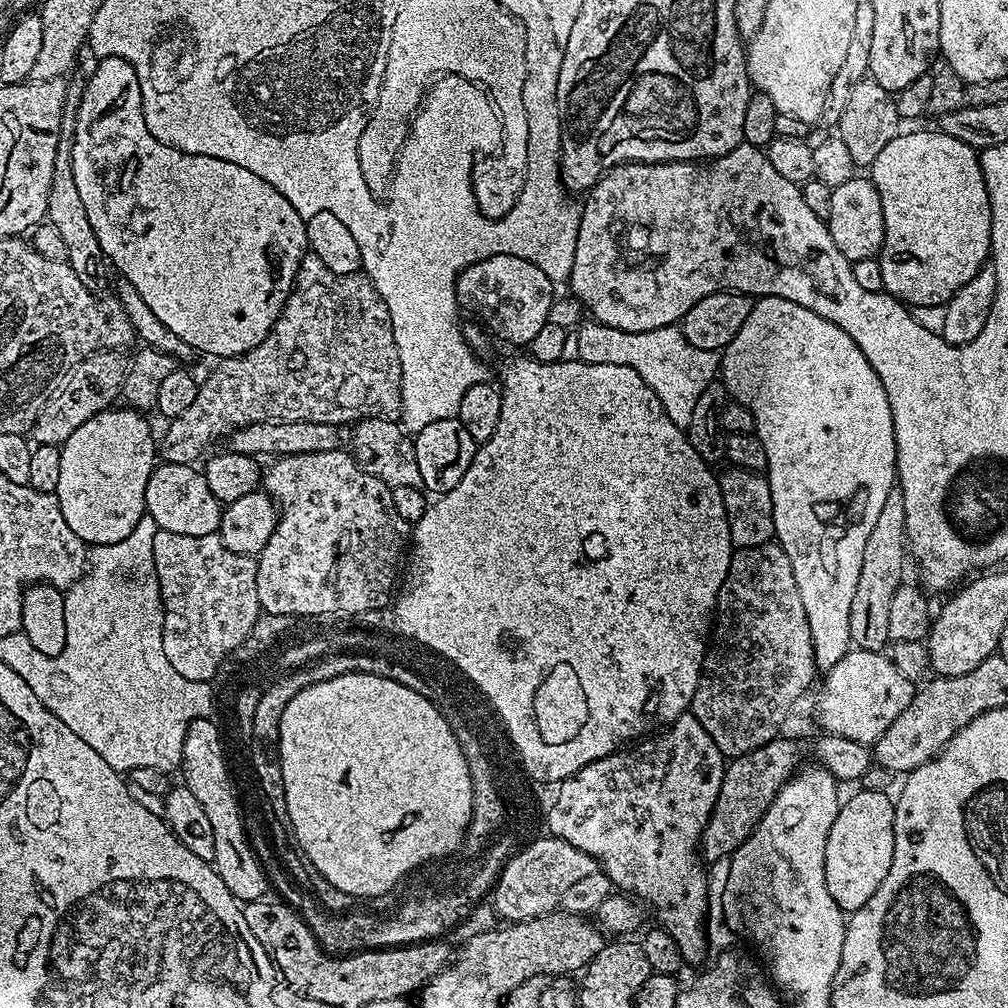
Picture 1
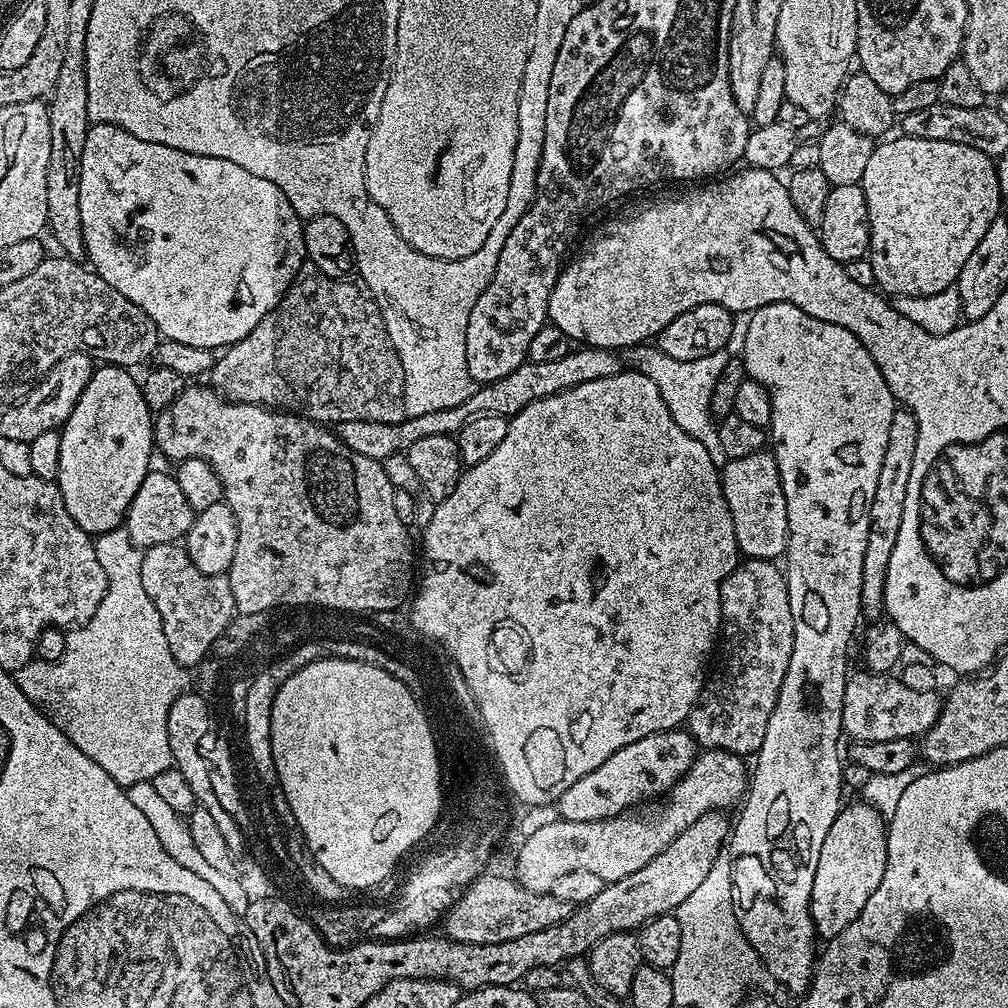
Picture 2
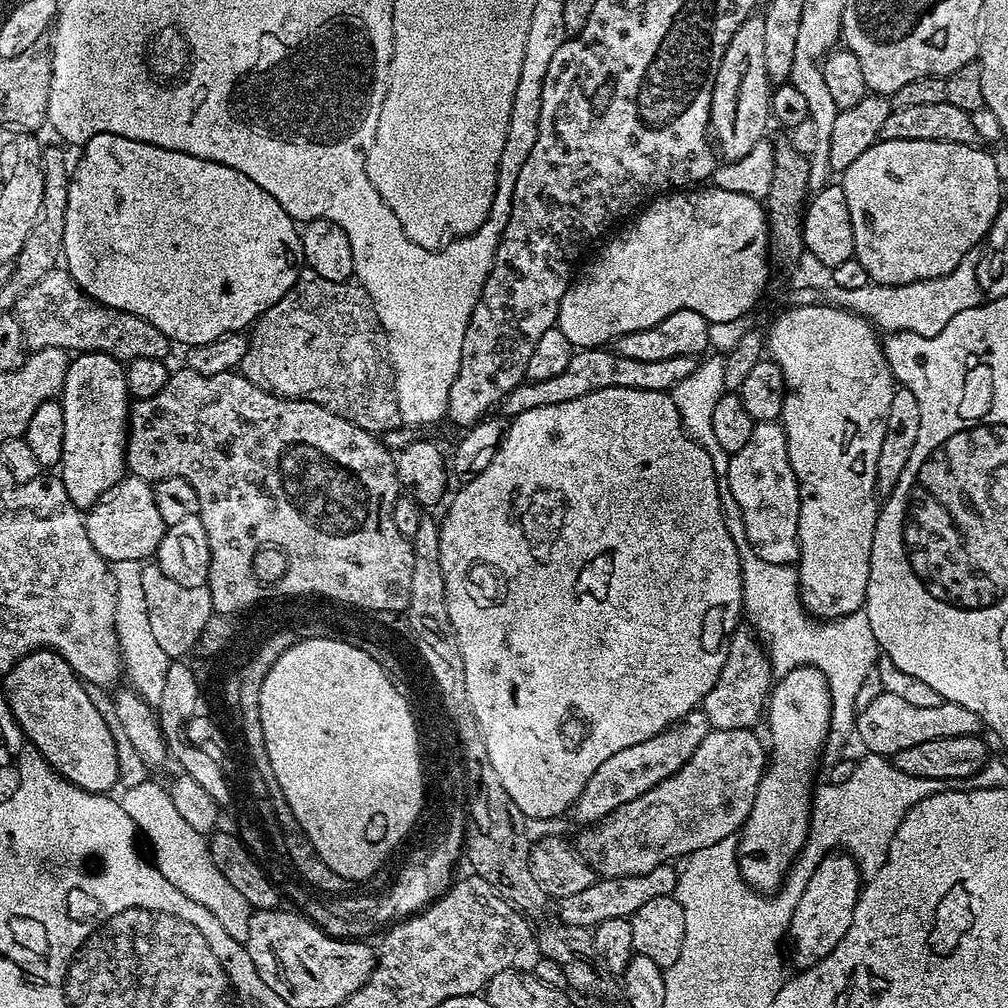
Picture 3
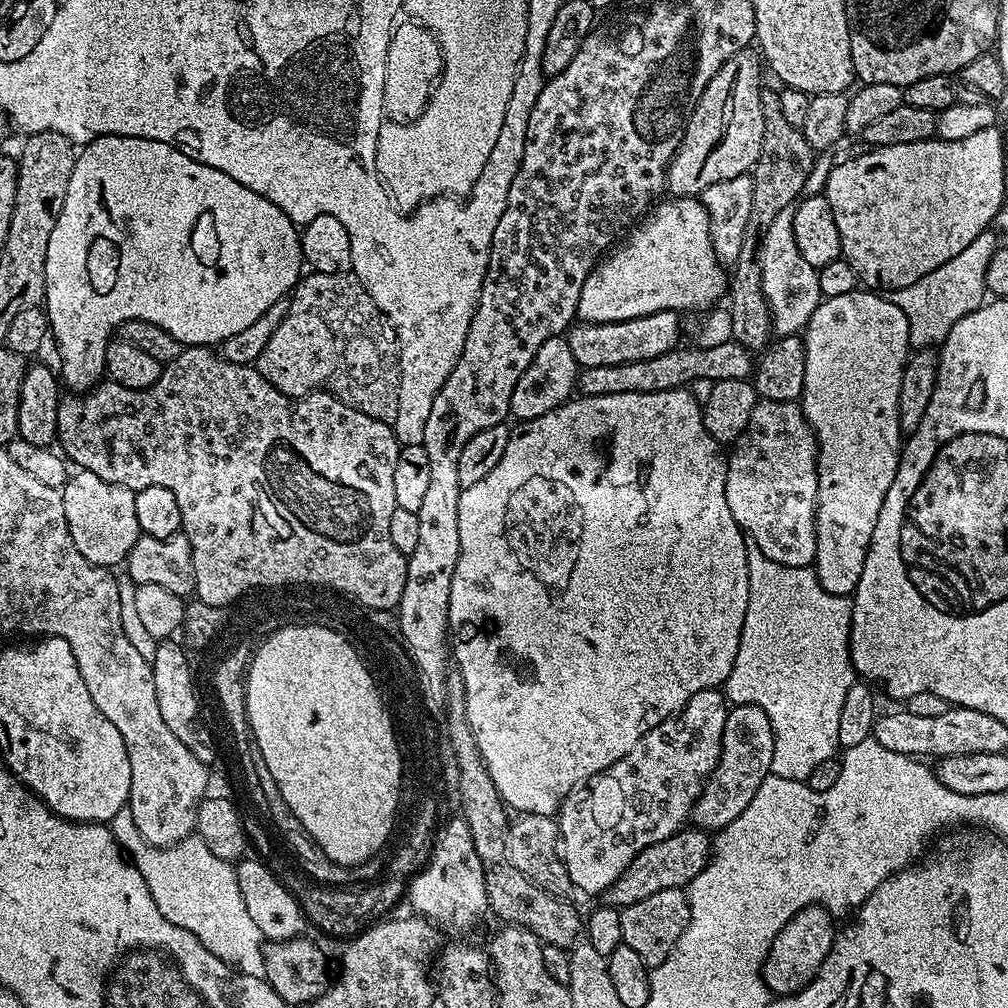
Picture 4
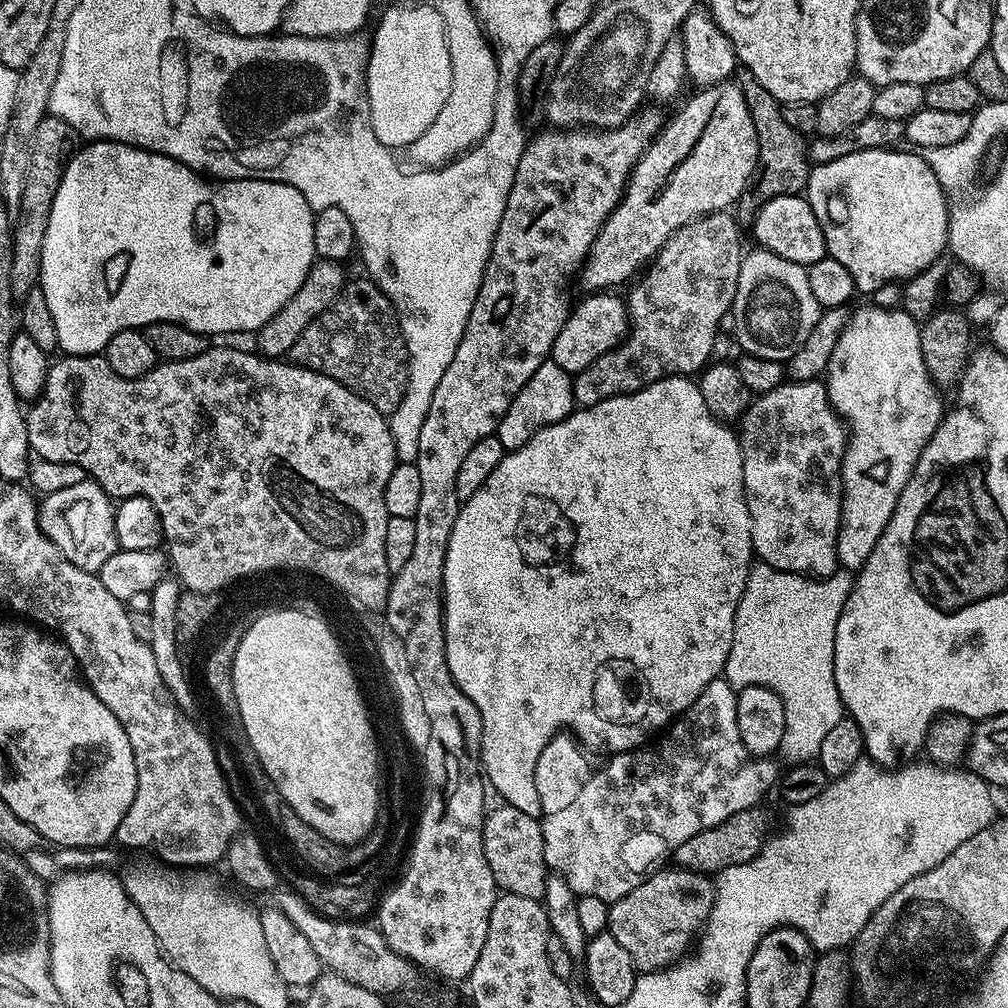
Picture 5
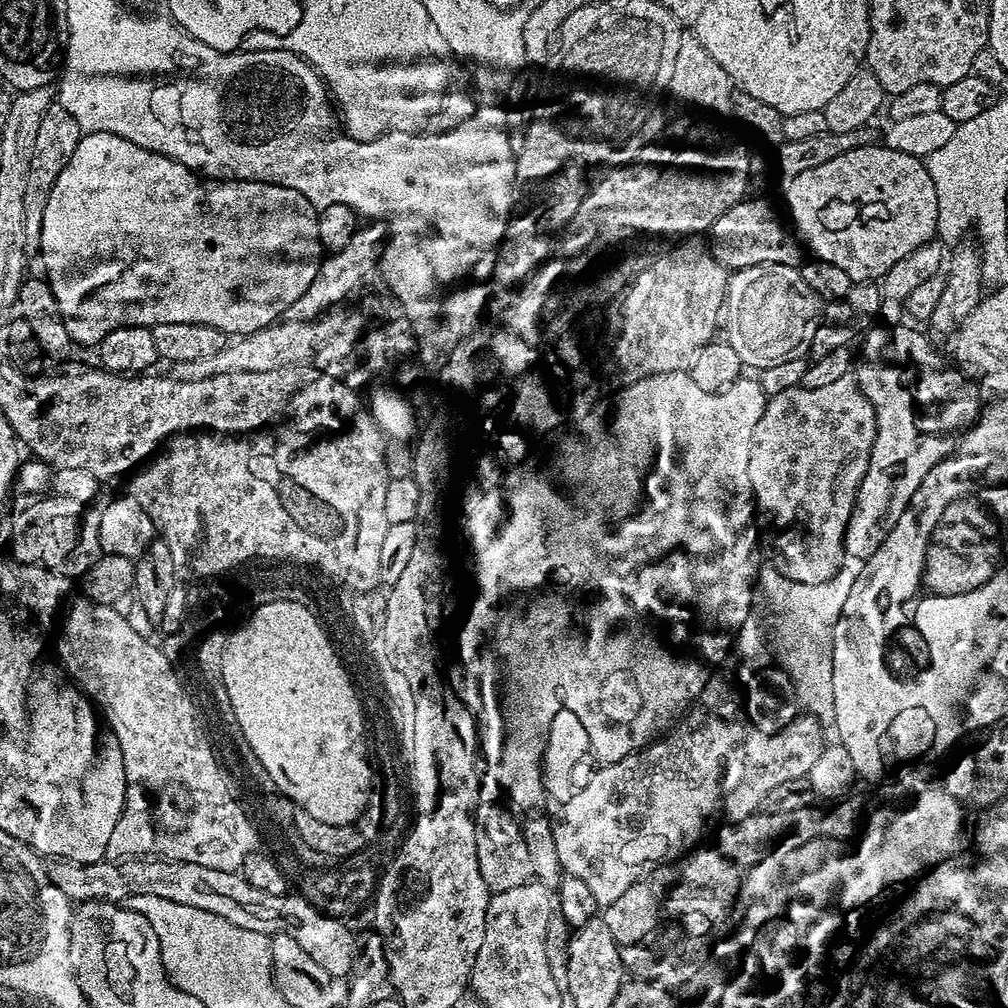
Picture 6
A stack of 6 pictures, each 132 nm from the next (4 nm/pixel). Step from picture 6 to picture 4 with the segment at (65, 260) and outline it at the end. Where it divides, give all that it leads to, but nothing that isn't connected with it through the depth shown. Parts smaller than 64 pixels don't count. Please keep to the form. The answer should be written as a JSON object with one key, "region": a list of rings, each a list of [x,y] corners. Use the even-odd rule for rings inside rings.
{"region":[[[99,136],[79,149],[74,162],[74,174],[70,174],[70,187],[66,189],[62,214],[58,214],[54,234],[50,234],[50,246],[46,246],[43,307],[48,314],[51,339],[56,339],[56,348],[60,351],[59,375],[63,383],[67,387],[69,384],[72,387],[69,389],[76,394],[83,394],[96,387],[105,375],[104,365],[100,362],[80,364],[80,352],[104,353],[109,340],[113,339],[114,333],[127,320],[154,322],[154,326],[162,326],[162,330],[174,334],[174,338],[178,338],[184,346],[219,346],[226,338],[242,334],[242,330],[246,330],[246,326],[252,325],[257,318],[262,318],[262,314],[266,314],[266,310],[270,310],[274,302],[285,299],[301,279],[300,268],[302,269],[302,253],[297,225],[293,224],[291,217],[282,209],[274,206],[274,202],[266,199],[262,192],[250,190],[242,186],[242,182],[234,182],[230,174],[222,174],[222,170],[214,170],[214,166],[206,166],[182,154],[182,150],[178,150],[173,144],[133,136]]]}

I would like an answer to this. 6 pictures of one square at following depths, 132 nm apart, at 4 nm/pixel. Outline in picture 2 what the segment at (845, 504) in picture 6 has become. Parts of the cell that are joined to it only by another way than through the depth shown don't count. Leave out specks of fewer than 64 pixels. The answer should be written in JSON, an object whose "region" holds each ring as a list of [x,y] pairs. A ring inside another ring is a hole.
{"region":[[[771,451],[750,454],[746,458],[734,458],[723,465],[720,485],[734,522],[734,538],[741,557],[749,560],[771,560],[783,557],[788,546],[788,523],[786,522],[786,494],[782,494],[782,482],[778,474],[778,462]]]}

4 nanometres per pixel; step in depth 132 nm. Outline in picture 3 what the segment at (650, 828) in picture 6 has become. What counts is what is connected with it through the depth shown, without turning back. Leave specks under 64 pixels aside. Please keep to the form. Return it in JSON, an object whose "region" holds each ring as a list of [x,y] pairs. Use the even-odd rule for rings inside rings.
{"region":[[[697,710],[686,714],[666,730],[654,734],[654,738],[646,738],[646,742],[638,742],[638,746],[626,746],[626,750],[618,750],[614,758],[606,758],[606,762],[602,762],[602,766],[594,770],[590,782],[586,782],[582,794],[576,799],[574,813],[581,820],[581,825],[595,824],[597,820],[602,820],[618,810],[618,806],[646,794],[646,790],[658,786],[658,782],[682,770],[682,766],[690,762],[694,750],[698,750],[702,738],[706,738],[709,730],[706,714]]]}

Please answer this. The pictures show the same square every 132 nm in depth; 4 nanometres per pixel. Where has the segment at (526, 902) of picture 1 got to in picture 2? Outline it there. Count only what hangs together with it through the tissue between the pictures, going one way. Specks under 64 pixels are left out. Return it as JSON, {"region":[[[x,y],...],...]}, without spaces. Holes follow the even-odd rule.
{"region":[[[704,750],[697,755],[690,770],[675,786],[666,793],[659,803],[652,802],[639,810],[629,810],[619,816],[611,816],[608,820],[594,822],[570,822],[553,818],[549,824],[536,828],[524,840],[524,845],[516,852],[516,873],[514,879],[527,892],[551,892],[554,882],[566,874],[574,874],[574,870],[587,870],[606,882],[626,878],[626,874],[634,874],[634,870],[642,870],[646,862],[658,858],[686,826],[694,826],[698,818],[707,812],[728,810],[731,804],[739,805],[750,783],[750,768],[745,757],[735,756],[729,752],[713,752]]]}

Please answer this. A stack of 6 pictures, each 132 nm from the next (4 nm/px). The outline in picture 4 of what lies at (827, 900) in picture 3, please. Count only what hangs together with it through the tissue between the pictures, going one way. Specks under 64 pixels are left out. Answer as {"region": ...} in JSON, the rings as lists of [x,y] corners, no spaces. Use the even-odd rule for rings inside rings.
{"region":[[[813,906],[803,908],[794,914],[794,918],[790,918],[790,922],[786,922],[786,926],[782,926],[778,938],[774,938],[768,956],[764,959],[764,985],[773,997],[793,996],[816,977],[838,935],[837,929],[832,929],[832,920],[833,913],[827,908]]]}

